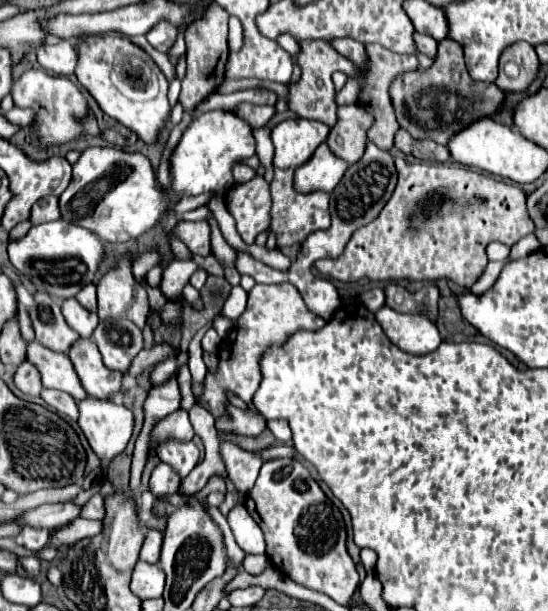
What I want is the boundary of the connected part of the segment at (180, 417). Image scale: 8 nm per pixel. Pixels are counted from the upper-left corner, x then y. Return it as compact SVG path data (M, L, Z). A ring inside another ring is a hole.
M176 410L174 414L166 416L160 420L160 424L152 432L152 448L156 446L158 438L180 438L180 440L192 440L194 438L194 428L188 420L186 410Z

